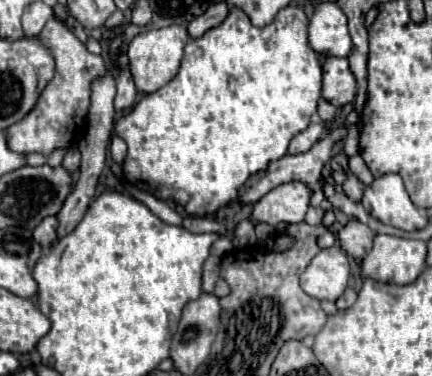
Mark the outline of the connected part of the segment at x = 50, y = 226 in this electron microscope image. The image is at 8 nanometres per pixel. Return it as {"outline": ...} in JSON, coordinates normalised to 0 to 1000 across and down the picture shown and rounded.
{"outline":[[[104,580],[104,590],[95,590],[95,601],[76,612],[76,633],[95,649],[100,665],[113,665],[132,638],[132,601],[137,601],[132,580]]]}

